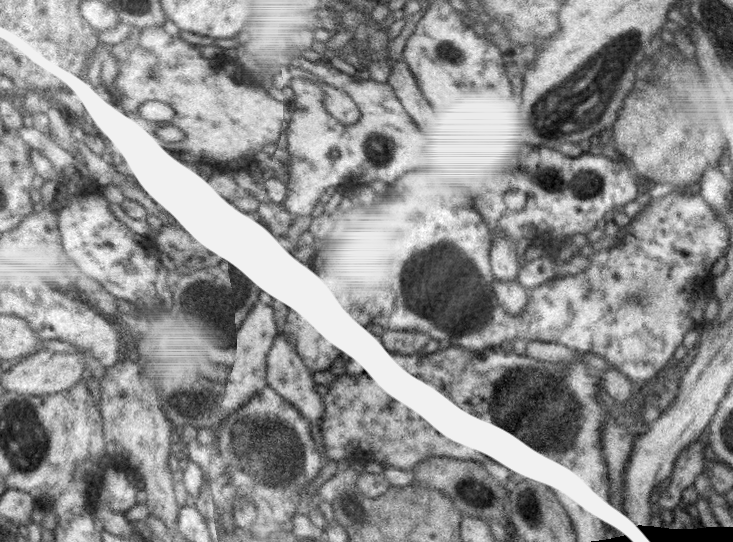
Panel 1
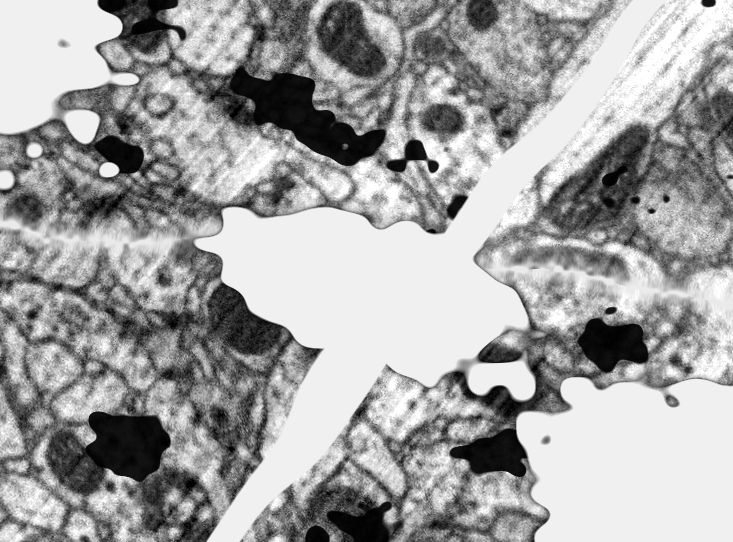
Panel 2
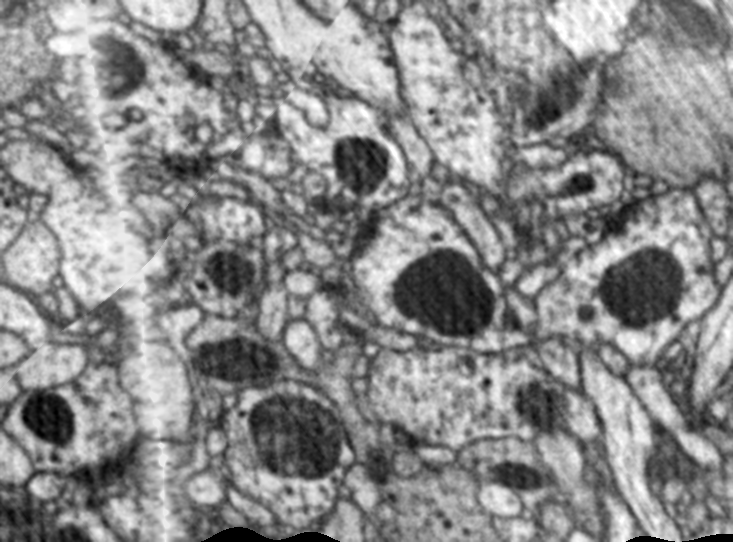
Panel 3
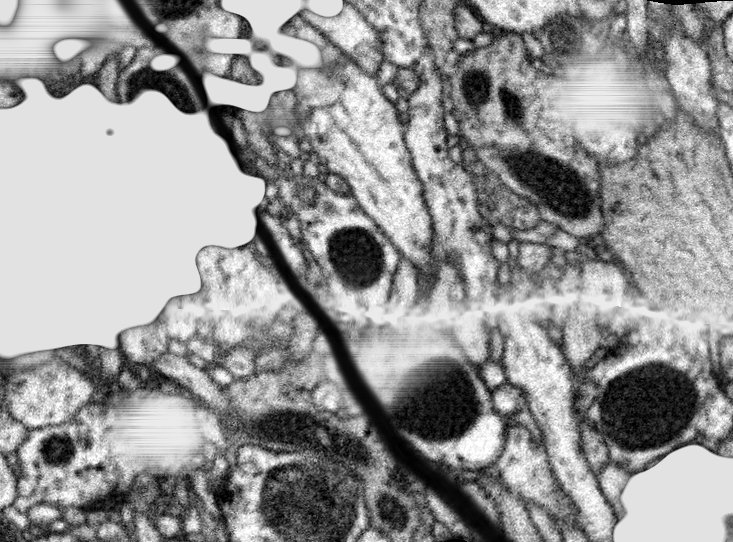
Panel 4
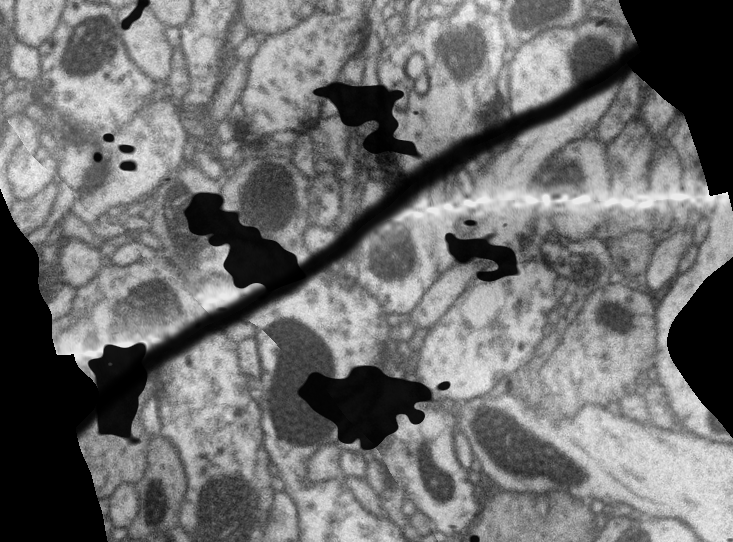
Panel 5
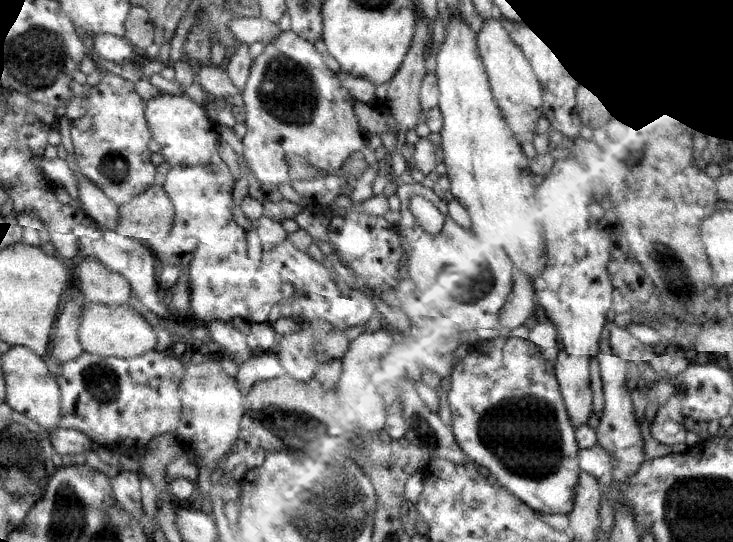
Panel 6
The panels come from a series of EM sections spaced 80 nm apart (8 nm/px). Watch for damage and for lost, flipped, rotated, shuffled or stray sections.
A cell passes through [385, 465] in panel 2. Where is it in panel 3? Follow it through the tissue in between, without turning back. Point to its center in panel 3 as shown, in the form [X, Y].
[299, 339]

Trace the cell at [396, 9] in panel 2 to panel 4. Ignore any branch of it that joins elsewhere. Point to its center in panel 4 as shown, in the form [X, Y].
[437, 14]

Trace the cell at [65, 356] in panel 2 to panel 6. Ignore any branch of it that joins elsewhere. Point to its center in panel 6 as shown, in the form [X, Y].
[102, 286]

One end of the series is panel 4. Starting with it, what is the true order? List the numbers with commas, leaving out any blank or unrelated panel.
4, 6, 3, 5, 1, 2

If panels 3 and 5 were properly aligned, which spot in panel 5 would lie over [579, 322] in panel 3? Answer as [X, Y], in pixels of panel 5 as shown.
[320, 534]

